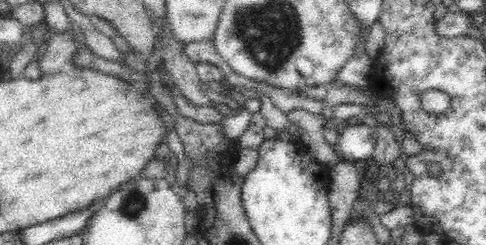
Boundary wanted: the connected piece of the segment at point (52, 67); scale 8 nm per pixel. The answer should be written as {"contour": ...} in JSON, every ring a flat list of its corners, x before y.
{"contour":[[55,32,47,44,46,52,39,57,38,64,41,70,40,76,53,75,66,72,74,67,71,58,75,47,83,45,83,41,73,39,71,34,59,34]]}

